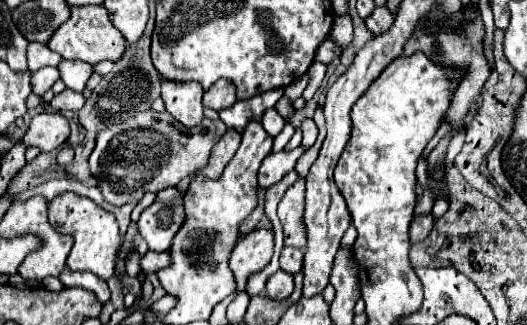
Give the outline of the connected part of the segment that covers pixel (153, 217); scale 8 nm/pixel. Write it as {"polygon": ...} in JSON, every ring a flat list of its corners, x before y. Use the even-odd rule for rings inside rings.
{"polygon":[[167,188,157,194,155,202,143,210,139,218,139,234,149,244,149,250,163,252,171,246,171,238,185,220,183,194,177,188]]}

